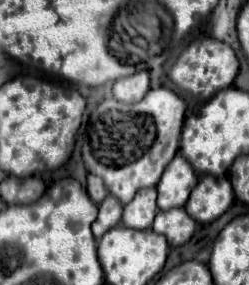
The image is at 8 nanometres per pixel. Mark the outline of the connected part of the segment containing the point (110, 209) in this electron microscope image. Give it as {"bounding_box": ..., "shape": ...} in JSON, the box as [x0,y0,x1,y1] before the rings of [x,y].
{"bounding_box":[93,196,123,240],"shape":[[[107,196],[101,204],[99,204],[99,216],[93,222],[93,234],[99,240],[107,230],[111,230],[113,226],[117,226],[121,222],[121,214],[123,214],[123,204],[115,198],[115,196]]]}

